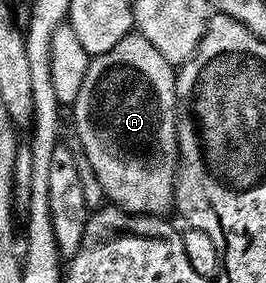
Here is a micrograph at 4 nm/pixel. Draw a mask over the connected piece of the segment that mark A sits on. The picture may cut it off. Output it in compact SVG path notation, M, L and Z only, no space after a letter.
M139 32L127 34L122 40L118 40L118 44L114 44L114 48L110 48L110 52L102 52L89 61L86 80L82 80L78 100L71 103L70 110L72 110L73 120L76 121L74 135L81 142L81 148L84 150L86 159L90 160L90 165L94 168L95 175L98 176L105 199L119 210L125 210L127 214L167 215L169 213L167 210L171 211L176 201L176 175L180 153L176 143L178 103L176 100L176 70L173 63L168 62L166 56L162 56L162 52L158 52L158 48L154 48L154 44L150 44L150 40L146 40L146 36L142 36Z

